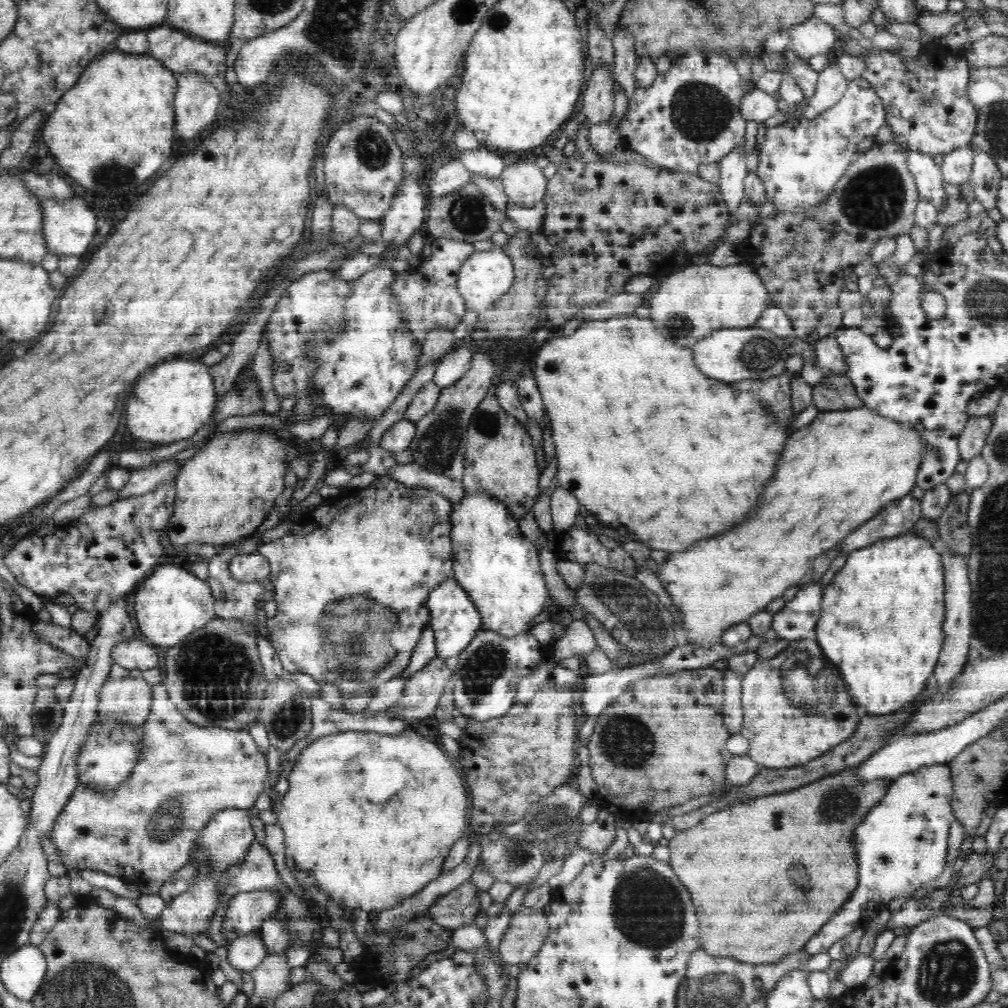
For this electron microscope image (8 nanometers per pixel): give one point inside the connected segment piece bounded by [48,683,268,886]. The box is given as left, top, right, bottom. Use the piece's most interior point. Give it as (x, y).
(144, 832)

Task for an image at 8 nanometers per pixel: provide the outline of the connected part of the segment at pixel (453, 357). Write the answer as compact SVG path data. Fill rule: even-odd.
M457 344L448 354L445 354L436 365L433 381L440 388L453 385L470 368L473 351Z

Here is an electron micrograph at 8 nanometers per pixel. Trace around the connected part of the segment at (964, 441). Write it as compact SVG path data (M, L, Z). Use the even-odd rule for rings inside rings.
M992 415L972 416L966 422L958 439L958 449L962 461L968 463L981 454L988 433L991 431Z

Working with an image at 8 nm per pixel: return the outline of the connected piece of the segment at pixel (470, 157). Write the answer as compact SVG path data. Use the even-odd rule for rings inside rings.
M485 148L478 150L460 151L459 158L471 174L482 176L484 179L500 179L502 170L509 162L504 162L504 158L498 152Z

